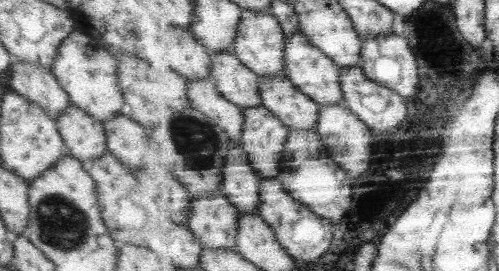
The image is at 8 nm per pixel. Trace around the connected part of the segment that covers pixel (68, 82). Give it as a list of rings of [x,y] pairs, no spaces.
[[[74,29],[58,46],[57,56],[50,71],[65,90],[73,105],[87,114],[105,122],[126,111],[125,101],[119,86],[118,60],[99,46],[88,34]]]

